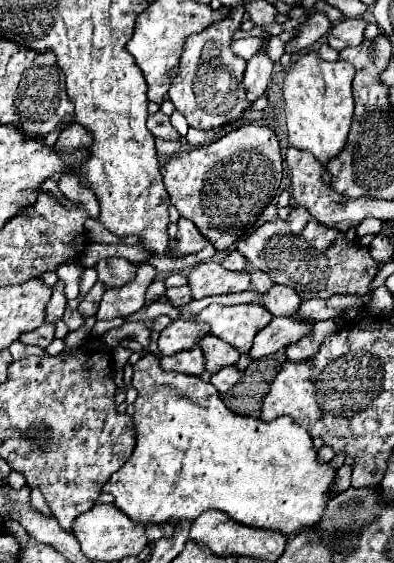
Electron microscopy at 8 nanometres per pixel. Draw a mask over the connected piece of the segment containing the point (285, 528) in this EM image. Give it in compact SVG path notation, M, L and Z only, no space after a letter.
M153 354L143 356L135 366L133 366L133 386L137 388L139 396L135 400L135 428L137 428L137 446L135 452L131 454L131 460L127 460L119 472L115 472L109 482L103 486L103 492L109 492L115 496L115 506L119 510L123 510L131 520L135 522L155 522L155 524L165 524L171 520L195 520L201 512L205 510L221 510L225 512L229 518L233 518L235 522L243 524L243 526L251 526L251 528L261 528L261 530L273 530L279 532L283 536L297 536L297 534L313 534L317 530L317 524L323 516L323 510L327 508L327 502L331 500L331 488L333 488L333 480L337 470L329 464L329 462L319 462L317 460L317 452L313 448L313 440L307 434L305 428L301 428L299 424L295 424L291 418L287 416L279 416L271 422L263 422L263 420L255 420L251 416L239 416L235 412L231 412L223 400L219 398L215 386L211 386L209 382L203 382L197 376L185 376L179 372L165 372L159 366L159 358Z

